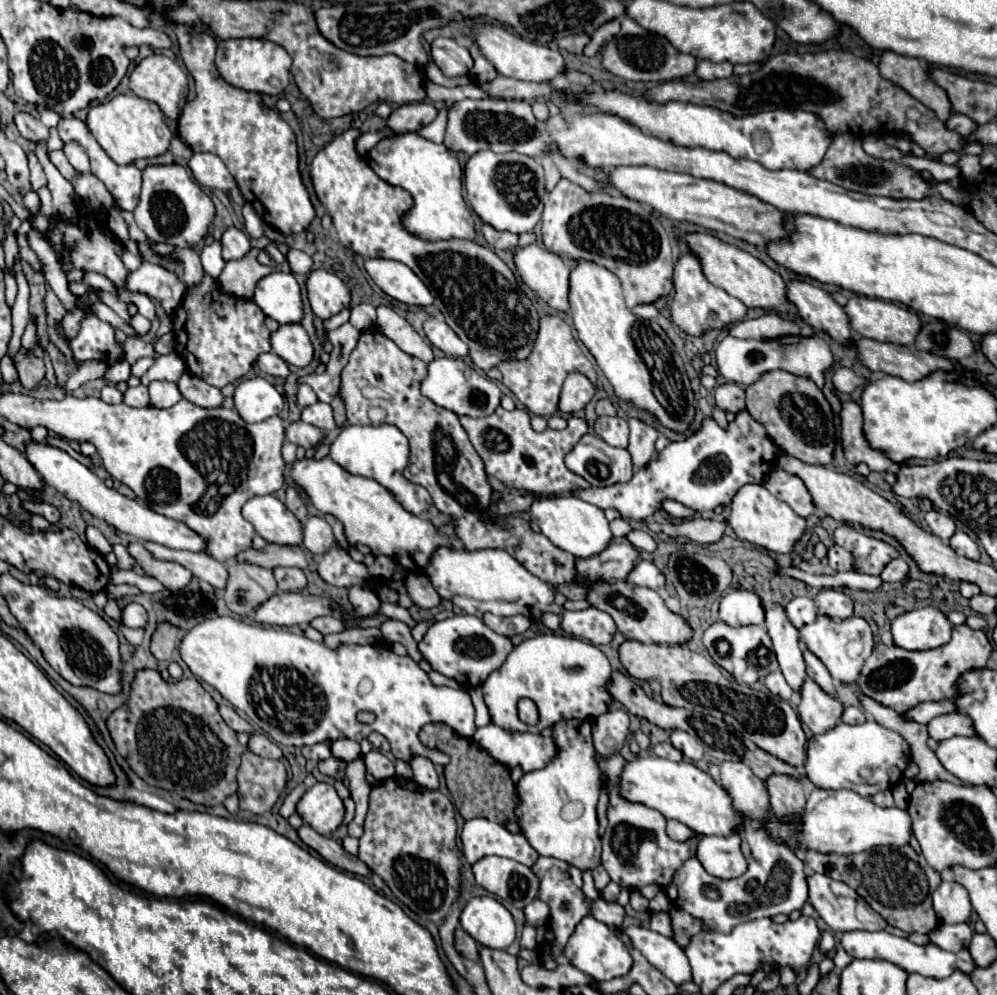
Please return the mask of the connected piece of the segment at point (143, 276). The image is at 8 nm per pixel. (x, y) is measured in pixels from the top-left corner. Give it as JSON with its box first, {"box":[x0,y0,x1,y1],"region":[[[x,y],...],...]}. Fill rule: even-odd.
{"box":[124,263,186,315],"region":[[[142,263],[140,269],[132,271],[124,287],[128,287],[128,291],[140,291],[158,299],[168,315],[178,309],[186,293],[186,285],[182,283],[182,279],[178,279],[172,271],[152,263]]]}

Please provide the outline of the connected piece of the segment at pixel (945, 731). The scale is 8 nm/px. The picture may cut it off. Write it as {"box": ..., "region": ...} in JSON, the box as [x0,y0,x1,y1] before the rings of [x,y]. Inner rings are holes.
{"box":[930,715,976,741],"region":[[[938,715],[930,721],[930,737],[936,741],[944,741],[956,735],[976,735],[972,729],[972,721],[966,715]]]}

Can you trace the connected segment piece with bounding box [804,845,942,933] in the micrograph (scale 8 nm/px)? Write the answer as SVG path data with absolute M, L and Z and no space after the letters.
M910 845L874 847L856 855L826 855L806 851L804 863L812 871L830 875L832 879L852 887L892 927L898 927L906 933L930 933L938 927L938 917L932 909L932 893L940 885L942 877L938 871L932 871L924 855L916 853Z

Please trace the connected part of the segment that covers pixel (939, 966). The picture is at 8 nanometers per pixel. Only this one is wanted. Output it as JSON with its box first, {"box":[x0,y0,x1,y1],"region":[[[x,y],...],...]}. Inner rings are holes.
{"box":[840,931,976,979],"region":[[[846,931],[840,935],[840,945],[844,947],[844,951],[854,957],[854,959],[884,959],[890,961],[898,967],[902,967],[908,973],[920,973],[926,977],[936,977],[936,979],[944,979],[948,975],[952,975],[954,969],[960,969],[964,973],[972,973],[972,969],[976,967],[970,953],[964,949],[960,953],[950,953],[950,951],[942,951],[936,945],[914,945],[908,939],[890,935],[886,931]]]}

